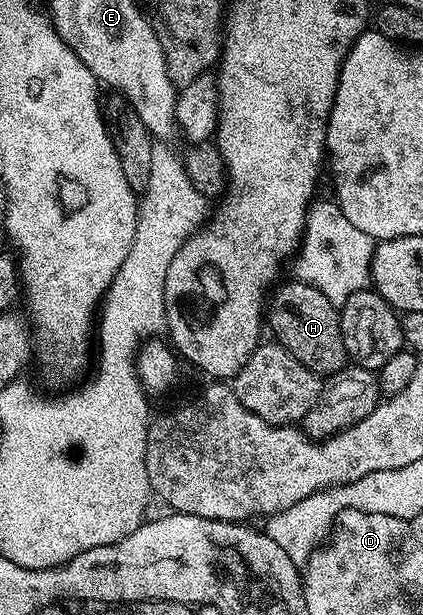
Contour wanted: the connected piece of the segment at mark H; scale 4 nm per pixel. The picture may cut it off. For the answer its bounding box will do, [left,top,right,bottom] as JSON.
[265,280,349,376]

